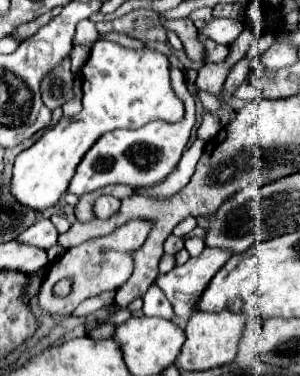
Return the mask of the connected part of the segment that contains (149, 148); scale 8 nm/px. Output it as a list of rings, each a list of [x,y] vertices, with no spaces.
[[[170,68],[170,82],[174,88],[174,94],[182,100],[186,112],[184,118],[176,124],[166,124],[166,122],[150,122],[138,130],[112,130],[102,134],[94,146],[84,154],[80,160],[70,186],[66,192],[82,196],[86,192],[94,192],[106,184],[130,184],[132,188],[136,186],[148,186],[164,180],[170,172],[174,172],[176,164],[180,162],[180,156],[186,148],[186,142],[190,138],[190,130],[196,122],[196,110],[194,110],[194,98],[188,92],[186,78],[180,69]]]

